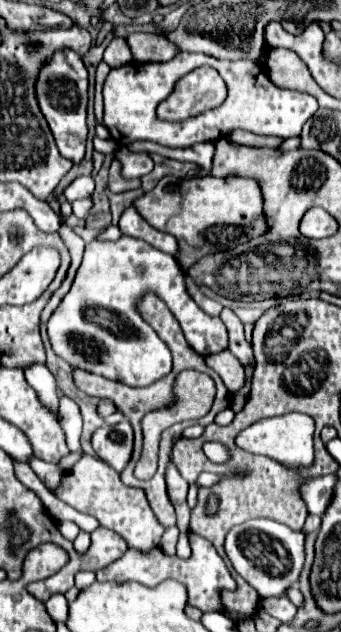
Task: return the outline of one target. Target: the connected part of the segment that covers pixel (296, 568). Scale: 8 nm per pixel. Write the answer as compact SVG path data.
M248 520L234 526L226 536L226 554L236 572L258 592L260 598L284 596L298 580L304 566L304 532L296 532L274 520Z

